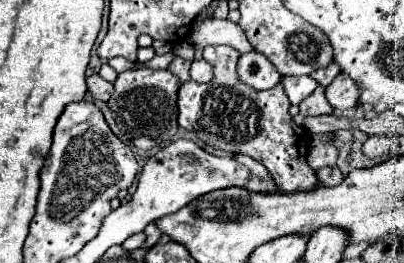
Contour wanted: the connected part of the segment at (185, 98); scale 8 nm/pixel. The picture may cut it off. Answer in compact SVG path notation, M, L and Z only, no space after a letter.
M227 45L207 47L207 55L221 55L213 81L201 85L185 81L179 85L179 125L193 131L205 145L225 151L243 153L267 167L271 179L281 191L311 191L317 177L307 163L307 151L311 145L309 133L298 126L289 115L289 99L283 85L275 85L271 91L255 91L239 81L235 65L239 51Z

